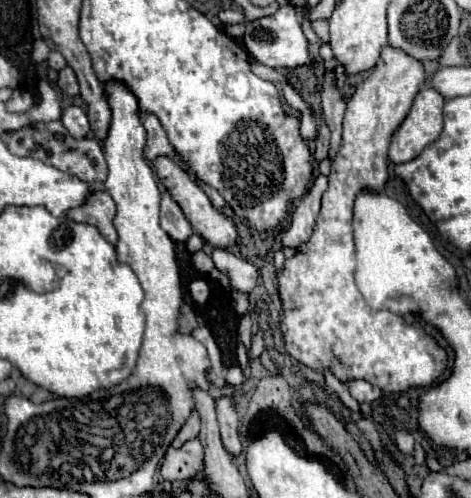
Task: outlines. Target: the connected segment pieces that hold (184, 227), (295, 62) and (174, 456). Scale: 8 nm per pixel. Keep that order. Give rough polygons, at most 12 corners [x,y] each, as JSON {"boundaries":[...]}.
{"boundaries":[[[161,196],[161,228],[183,244],[193,234],[181,208]],[[291,2],[247,24],[245,46],[271,68],[315,66]],[[199,438],[169,448],[161,476],[189,482],[203,470]]]}

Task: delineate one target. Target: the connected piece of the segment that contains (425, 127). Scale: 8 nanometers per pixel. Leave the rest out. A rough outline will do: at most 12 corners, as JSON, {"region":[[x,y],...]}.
{"region":[[415,96],[391,138],[389,160],[405,164],[443,130],[445,98]]}

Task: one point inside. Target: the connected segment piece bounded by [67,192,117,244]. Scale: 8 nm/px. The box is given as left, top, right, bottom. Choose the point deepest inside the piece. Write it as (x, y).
(99, 212)

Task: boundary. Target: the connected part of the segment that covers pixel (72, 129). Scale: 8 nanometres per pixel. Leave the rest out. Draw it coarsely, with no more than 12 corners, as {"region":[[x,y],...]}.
{"region":[[69,106],[61,122],[73,138],[91,132],[87,114],[79,106]]}

